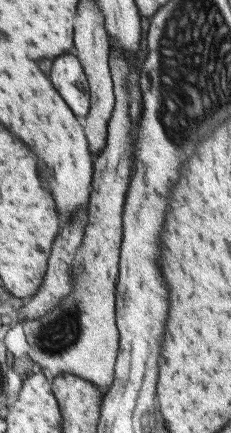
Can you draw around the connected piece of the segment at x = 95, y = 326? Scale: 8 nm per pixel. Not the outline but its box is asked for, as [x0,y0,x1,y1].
[20,48,133,393]

